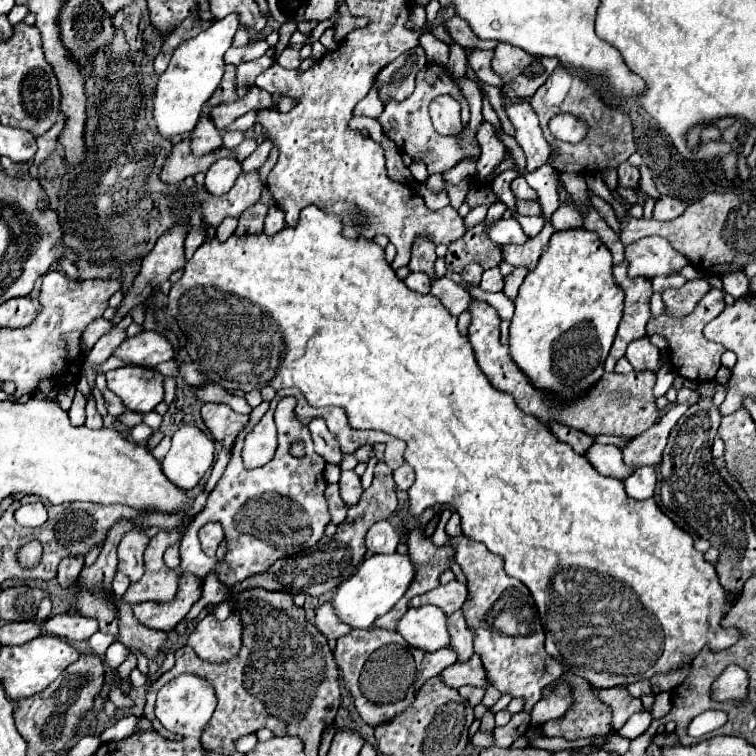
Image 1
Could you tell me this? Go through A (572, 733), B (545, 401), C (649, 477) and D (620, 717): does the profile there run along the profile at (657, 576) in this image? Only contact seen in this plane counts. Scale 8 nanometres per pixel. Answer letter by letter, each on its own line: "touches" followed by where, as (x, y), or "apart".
A: touches (581, 676)
B: touches (498, 389)
C: touches (632, 497)
D: touches (610, 687)

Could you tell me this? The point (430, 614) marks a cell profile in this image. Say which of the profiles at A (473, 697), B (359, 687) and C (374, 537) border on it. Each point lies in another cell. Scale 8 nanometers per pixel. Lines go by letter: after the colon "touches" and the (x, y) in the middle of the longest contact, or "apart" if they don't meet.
A: apart
B: touches (418, 647)
C: apart

